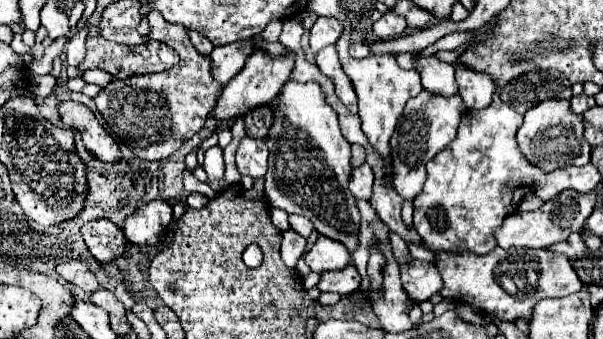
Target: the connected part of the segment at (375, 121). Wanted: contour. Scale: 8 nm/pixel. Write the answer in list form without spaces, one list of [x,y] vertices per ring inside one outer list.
[[[344,34],[338,44],[338,56],[344,72],[350,76],[354,90],[358,94],[358,108],[360,108],[360,120],[362,120],[362,132],[368,136],[370,144],[384,156],[384,160],[390,164],[390,136],[396,128],[398,118],[402,116],[402,110],[406,102],[416,96],[422,90],[420,76],[416,70],[404,70],[396,62],[396,54],[370,54],[366,58],[352,58],[348,54],[350,46],[350,34]]]

